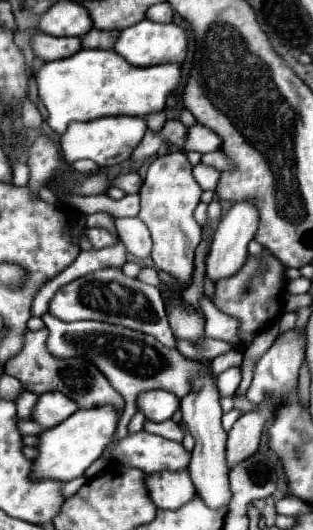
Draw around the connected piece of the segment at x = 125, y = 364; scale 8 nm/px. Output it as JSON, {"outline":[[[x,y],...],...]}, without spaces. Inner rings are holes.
{"outline":[[[45,314],[43,322],[49,330],[47,350],[55,358],[83,358],[87,362],[93,362],[93,366],[97,366],[97,370],[103,372],[103,376],[111,382],[111,386],[115,386],[115,390],[123,394],[125,408],[117,426],[115,442],[127,434],[127,424],[135,414],[137,396],[141,392],[167,390],[183,398],[191,390],[189,380],[207,370],[199,362],[181,356],[179,350],[171,350],[163,346],[159,340],[123,326],[113,326],[107,322],[59,322],[51,314]]]}

